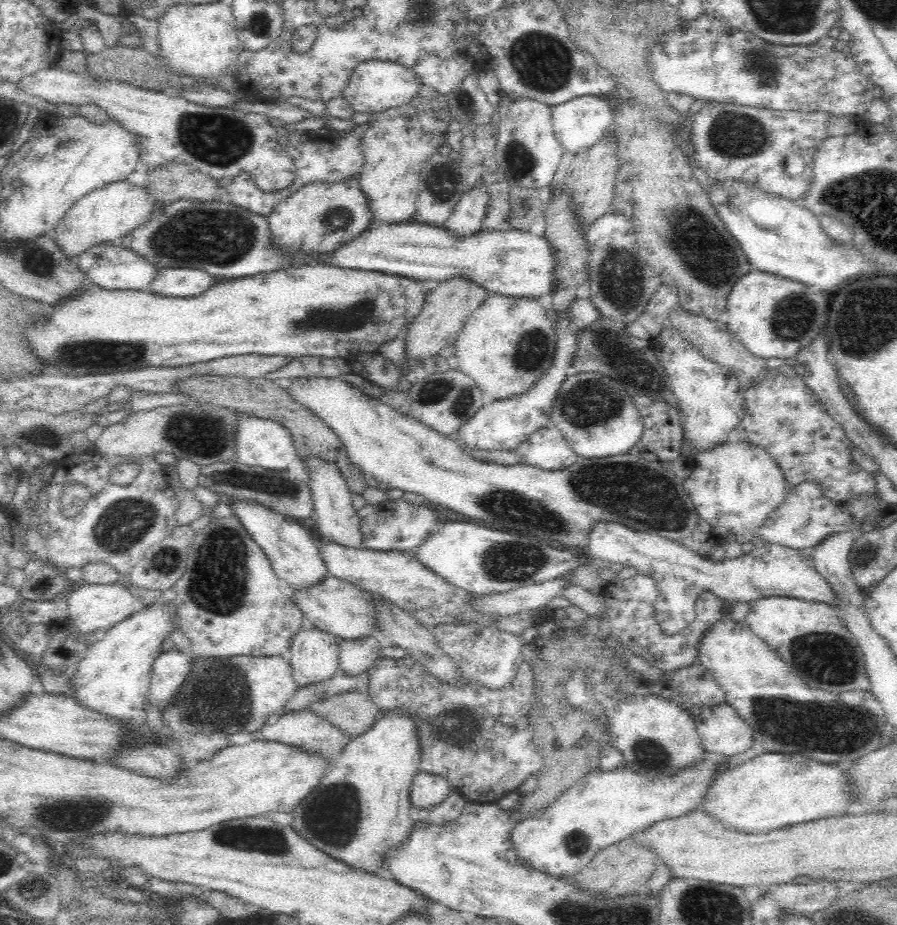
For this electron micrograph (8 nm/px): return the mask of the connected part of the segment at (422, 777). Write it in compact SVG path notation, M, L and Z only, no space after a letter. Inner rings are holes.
M420 771L414 777L410 788L410 803L414 810L431 809L440 804L453 789L446 777Z

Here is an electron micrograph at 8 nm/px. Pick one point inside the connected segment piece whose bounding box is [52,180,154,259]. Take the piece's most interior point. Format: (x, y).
(107, 214)

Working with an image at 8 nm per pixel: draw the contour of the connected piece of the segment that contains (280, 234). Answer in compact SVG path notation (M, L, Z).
M354 176L334 184L308 184L278 204L267 217L270 233L277 246L285 252L299 250L305 254L317 254L320 259L324 259L326 254L368 231L372 227L372 213L357 178Z

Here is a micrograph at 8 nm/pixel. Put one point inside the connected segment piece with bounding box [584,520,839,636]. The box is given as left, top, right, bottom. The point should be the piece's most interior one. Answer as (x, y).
(681, 575)

